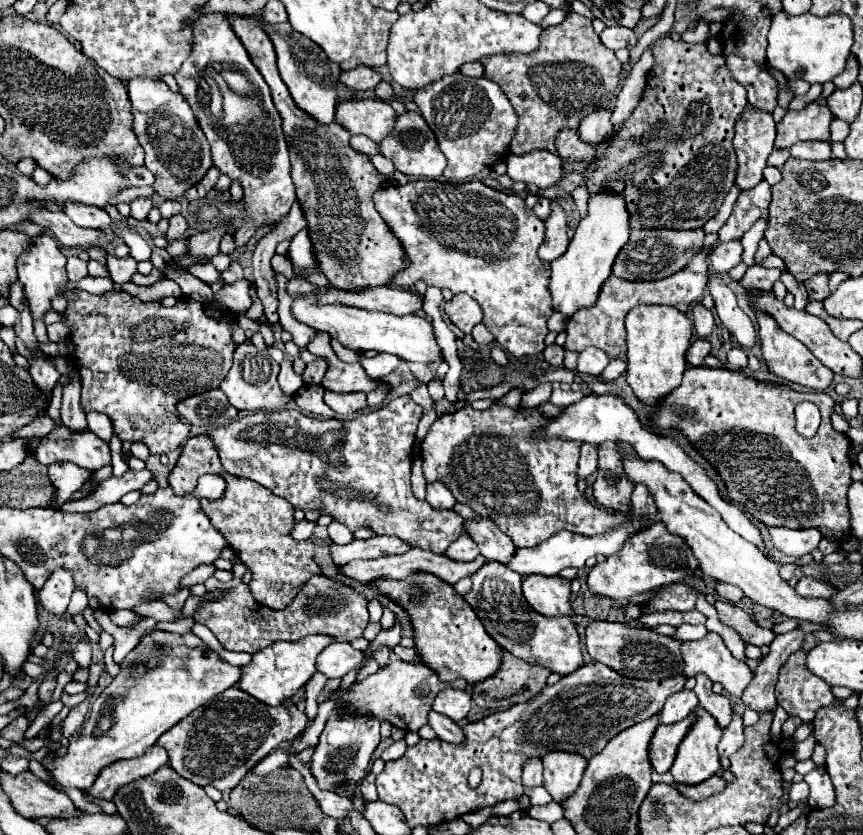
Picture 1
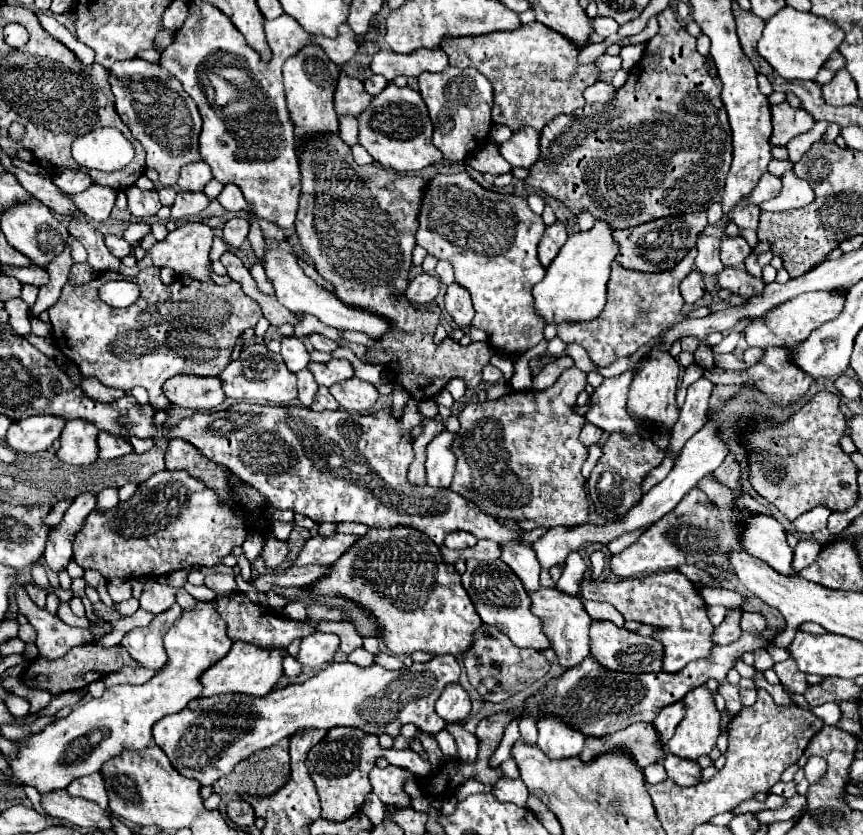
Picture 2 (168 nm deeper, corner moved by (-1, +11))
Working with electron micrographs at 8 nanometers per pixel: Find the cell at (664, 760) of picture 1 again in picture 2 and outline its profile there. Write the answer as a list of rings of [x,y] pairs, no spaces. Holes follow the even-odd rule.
[[[637,722],[633,726],[627,726],[625,730],[619,730],[617,734],[607,734],[605,738],[587,738],[579,760],[591,762],[597,756],[613,750],[625,750],[641,770],[653,762],[659,762],[665,756],[653,724]]]

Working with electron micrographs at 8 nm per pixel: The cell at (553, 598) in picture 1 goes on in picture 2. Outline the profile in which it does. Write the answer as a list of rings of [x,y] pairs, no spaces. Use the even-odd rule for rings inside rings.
[[[539,588],[537,592],[531,594],[531,612],[543,620],[543,634],[549,638],[551,648],[557,654],[557,662],[561,668],[569,670],[573,666],[577,666],[583,658],[589,656],[589,626],[591,626],[591,618],[585,612],[583,604],[579,598],[567,596],[563,592],[559,592],[557,588]]]

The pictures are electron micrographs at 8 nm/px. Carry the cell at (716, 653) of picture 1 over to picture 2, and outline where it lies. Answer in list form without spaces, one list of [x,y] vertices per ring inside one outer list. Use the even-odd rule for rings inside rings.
[[[677,570],[647,574],[641,578],[625,578],[625,580],[619,580],[617,584],[583,580],[581,596],[585,600],[609,602],[613,608],[617,608],[623,614],[625,620],[635,620],[639,624],[651,624],[659,628],[651,638],[657,638],[665,646],[665,660],[661,668],[663,672],[675,674],[691,660],[707,658],[709,650],[713,648],[713,642],[711,642],[713,624],[707,618],[707,610],[705,610],[707,606],[697,586]]]

